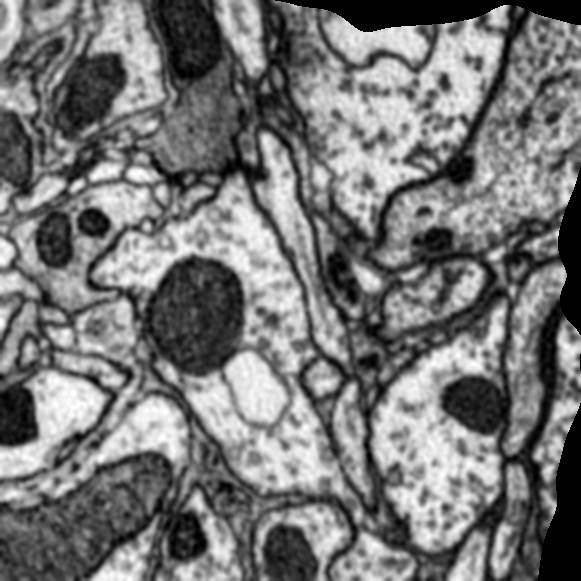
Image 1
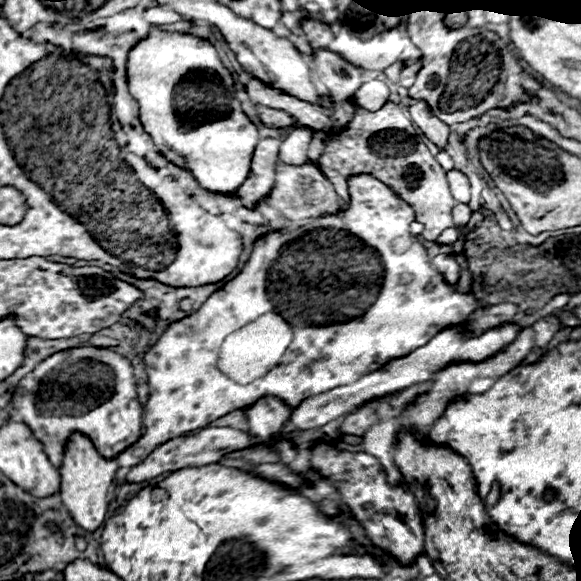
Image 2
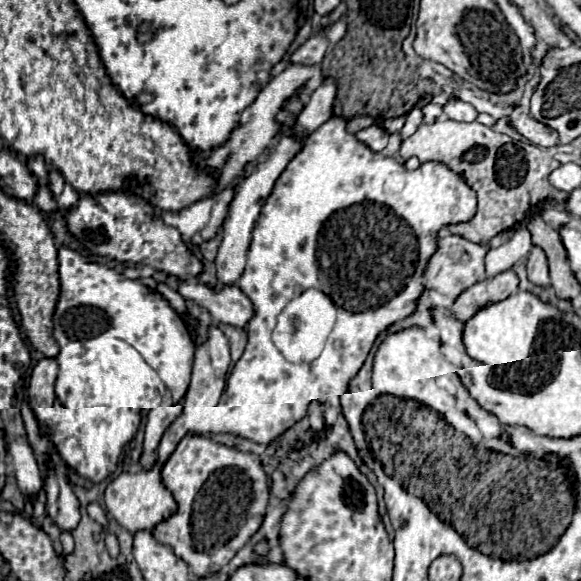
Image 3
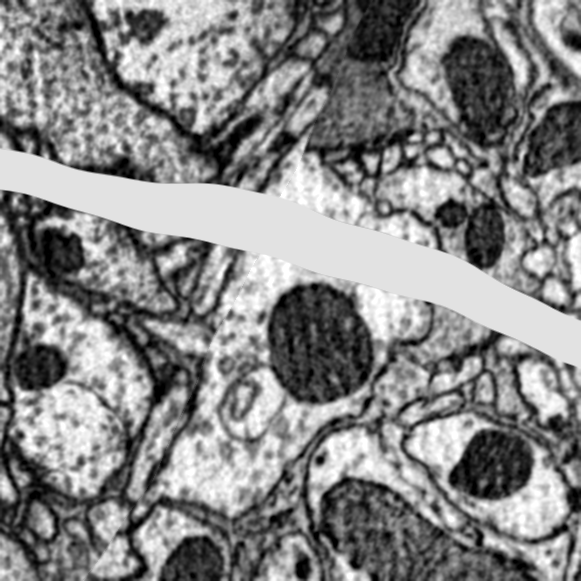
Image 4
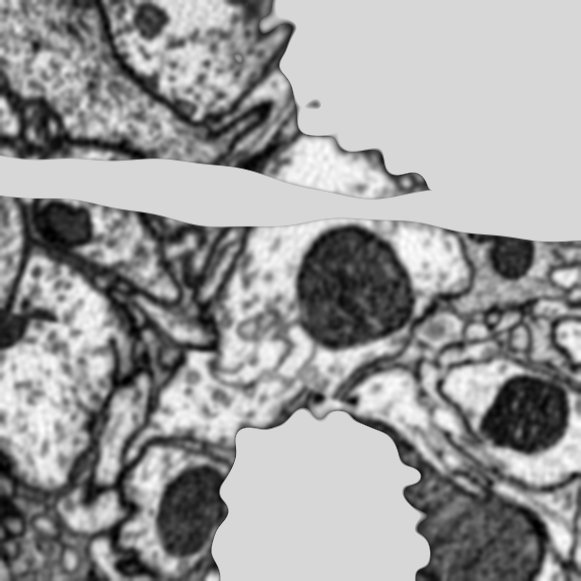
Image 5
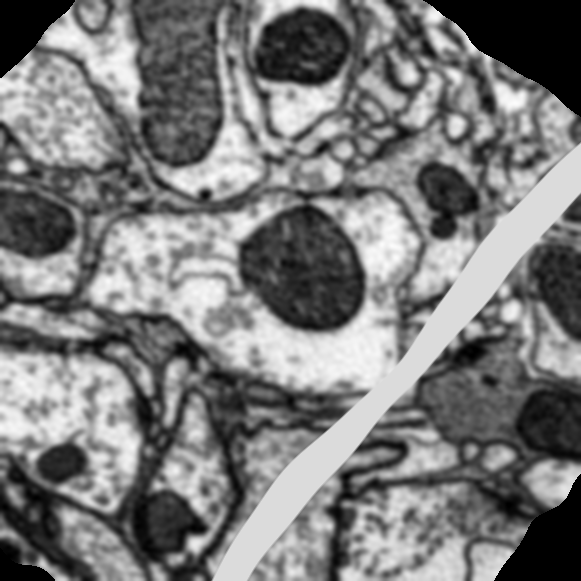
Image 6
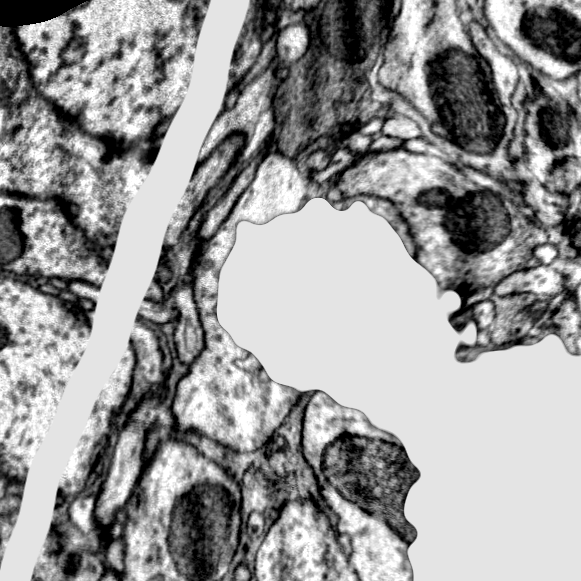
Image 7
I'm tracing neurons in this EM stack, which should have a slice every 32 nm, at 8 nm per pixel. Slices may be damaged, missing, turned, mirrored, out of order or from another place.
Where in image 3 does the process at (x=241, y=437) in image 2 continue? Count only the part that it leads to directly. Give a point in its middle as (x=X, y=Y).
(x=211, y=363)

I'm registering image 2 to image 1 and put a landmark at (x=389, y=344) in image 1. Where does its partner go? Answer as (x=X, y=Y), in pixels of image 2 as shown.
(x=311, y=467)

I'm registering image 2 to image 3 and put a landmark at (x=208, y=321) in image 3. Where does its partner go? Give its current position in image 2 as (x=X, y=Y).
(x=250, y=445)

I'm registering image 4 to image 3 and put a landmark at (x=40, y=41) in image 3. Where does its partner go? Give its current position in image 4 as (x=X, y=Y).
(x=42, y=31)

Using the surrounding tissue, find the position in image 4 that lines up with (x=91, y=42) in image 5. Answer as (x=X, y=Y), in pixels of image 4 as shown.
(x=85, y=62)

